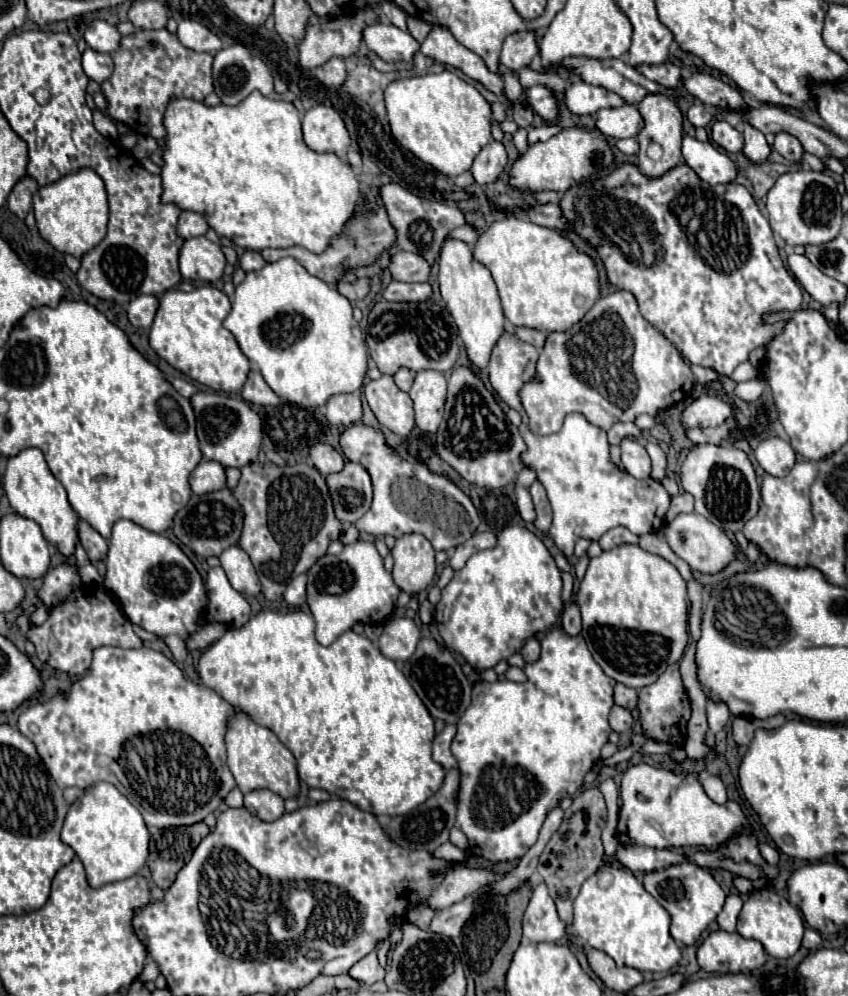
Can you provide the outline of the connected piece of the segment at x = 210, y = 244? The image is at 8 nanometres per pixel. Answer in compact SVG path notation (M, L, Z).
M213 230L185 240L179 250L179 268L185 280L217 282L223 276L225 264L221 240Z

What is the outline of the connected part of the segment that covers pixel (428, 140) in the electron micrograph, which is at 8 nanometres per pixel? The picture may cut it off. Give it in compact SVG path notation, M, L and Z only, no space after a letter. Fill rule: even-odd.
M453 72L395 80L385 90L385 106L393 138L421 162L445 176L459 176L491 140L491 106L475 86Z

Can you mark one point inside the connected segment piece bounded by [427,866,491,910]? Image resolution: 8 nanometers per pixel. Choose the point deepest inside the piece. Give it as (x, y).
(460, 881)

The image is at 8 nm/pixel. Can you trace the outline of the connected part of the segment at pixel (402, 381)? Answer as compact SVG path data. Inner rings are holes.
M399 368L399 370L395 372L393 380L395 380L395 384L397 384L403 392L409 392L411 382L413 382L413 372L411 372L409 368Z

